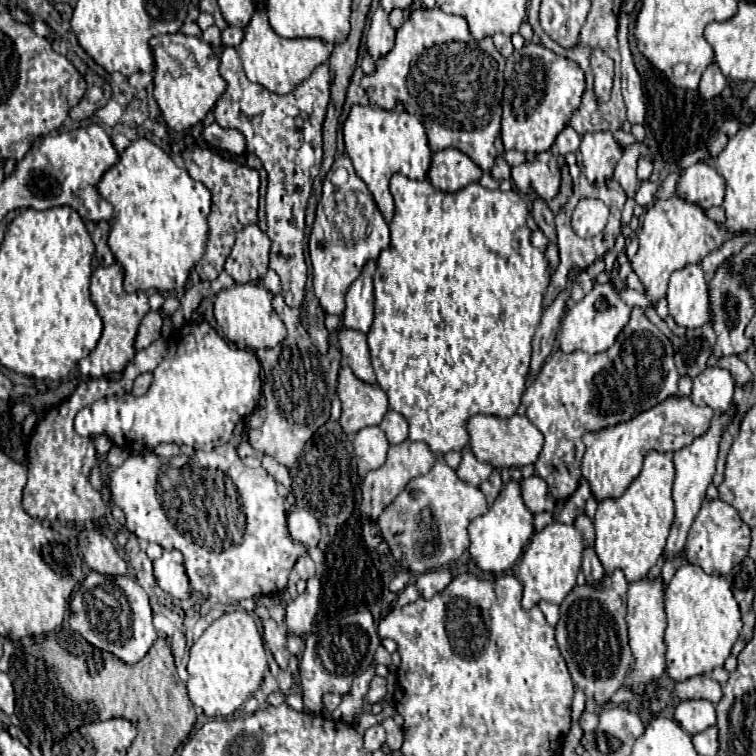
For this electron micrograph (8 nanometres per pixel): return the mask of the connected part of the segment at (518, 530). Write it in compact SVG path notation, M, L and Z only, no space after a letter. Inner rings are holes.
M508 481L502 493L498 495L498 499L494 501L494 505L490 507L490 511L474 519L468 527L468 533L470 533L468 553L472 563L476 563L478 569L482 569L484 573L492 573L492 575L500 575L508 571L518 561L518 557L524 551L524 545L530 541L534 533L532 519L534 519L532 513L526 509L520 497L520 483Z

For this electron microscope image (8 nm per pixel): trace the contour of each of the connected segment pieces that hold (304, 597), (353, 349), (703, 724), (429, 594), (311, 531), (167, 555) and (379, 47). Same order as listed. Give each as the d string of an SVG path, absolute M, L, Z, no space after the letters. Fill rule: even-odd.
M316 571L316 575L308 579L306 591L286 607L286 627L300 637L310 631L310 625L316 617L320 605L320 591L322 591L320 579L322 579L322 571Z
M342 329L340 337L338 337L338 345L342 351L342 361L352 369L352 373L360 381L364 381L368 385L376 385L376 375L372 371L366 335L360 331Z
M682 701L674 711L674 719L684 731L696 735L716 725L716 709L710 701Z
M438 569L434 573L420 575L418 581L416 581L416 589L418 589L418 593L420 593L422 599L432 599L440 591L444 591L450 581L452 581L450 571L448 569Z
M296 507L288 517L288 529L294 541L314 547L320 541L320 523L308 511Z
M174 549L164 551L162 557L154 561L154 577L160 589L172 595L174 599L184 601L192 593L180 551L174 551Z
M380 7L372 15L370 29L368 29L368 35L366 35L366 47L368 47L368 53L372 55L374 61L378 61L382 55L388 55L392 51L394 35L396 35L396 31L390 27L388 15Z

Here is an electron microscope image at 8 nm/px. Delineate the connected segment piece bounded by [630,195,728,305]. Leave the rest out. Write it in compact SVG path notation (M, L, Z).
M672 195L666 201L656 199L654 205L644 215L642 227L638 231L640 249L630 261L632 271L638 275L640 283L644 285L644 295L648 297L648 301L656 305L660 299L664 299L668 279L674 271L680 271L690 263L700 263L708 253L722 247L726 239L728 233L718 229L718 225L710 221L698 205L686 203L678 195Z

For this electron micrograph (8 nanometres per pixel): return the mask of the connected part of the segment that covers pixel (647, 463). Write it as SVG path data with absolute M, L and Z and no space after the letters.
M650 451L644 459L640 475L630 483L620 499L604 499L598 503L596 511L596 543L594 551L604 565L606 573L612 575L616 569L622 569L628 583L644 579L650 567L656 565L666 537L674 519L674 501L672 501L672 483L674 483L674 463L668 455Z

